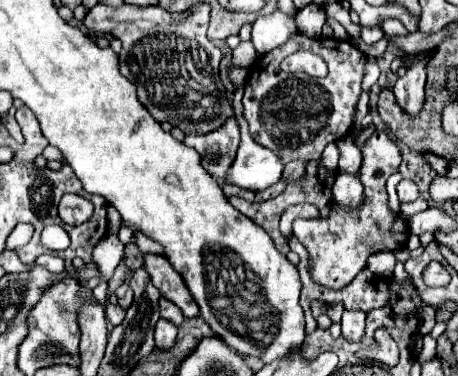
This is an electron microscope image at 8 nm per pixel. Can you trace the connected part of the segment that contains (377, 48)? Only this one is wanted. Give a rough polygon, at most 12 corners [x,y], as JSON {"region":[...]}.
{"region":[[352,38],[356,48],[366,56],[380,56],[386,50],[384,38],[376,44],[364,44],[360,38]]}

